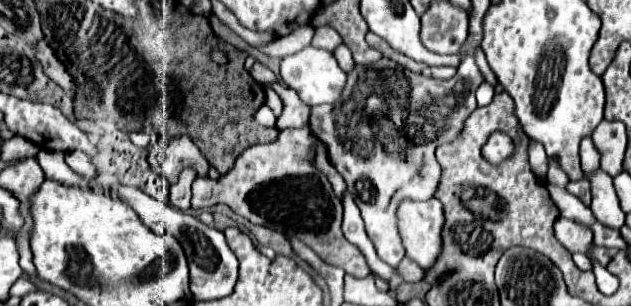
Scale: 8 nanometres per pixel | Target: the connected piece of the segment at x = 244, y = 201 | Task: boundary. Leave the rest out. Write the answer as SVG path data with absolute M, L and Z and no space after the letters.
M308 127L280 129L276 141L242 151L230 173L220 175L216 181L210 177L196 179L194 169L185 168L176 185L170 186L170 204L186 211L191 207L191 197L194 209L226 203L234 213L246 217L254 225L264 225L300 239L322 261L342 267L348 275L368 277L372 271L362 251L342 235L342 201L334 195L328 179L312 165L314 143L316 137Z

